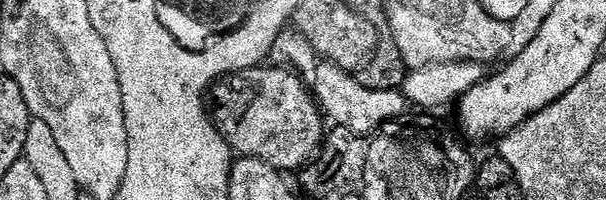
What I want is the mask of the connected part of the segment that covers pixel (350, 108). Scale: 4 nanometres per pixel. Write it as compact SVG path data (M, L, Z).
M321 63L316 72L315 83L311 86L311 92L324 116L334 126L349 129L358 135L372 135L382 127L388 126L396 117L401 117L407 110L407 102L404 92L396 89L387 91L371 91L359 83L356 76L346 73L337 65Z

